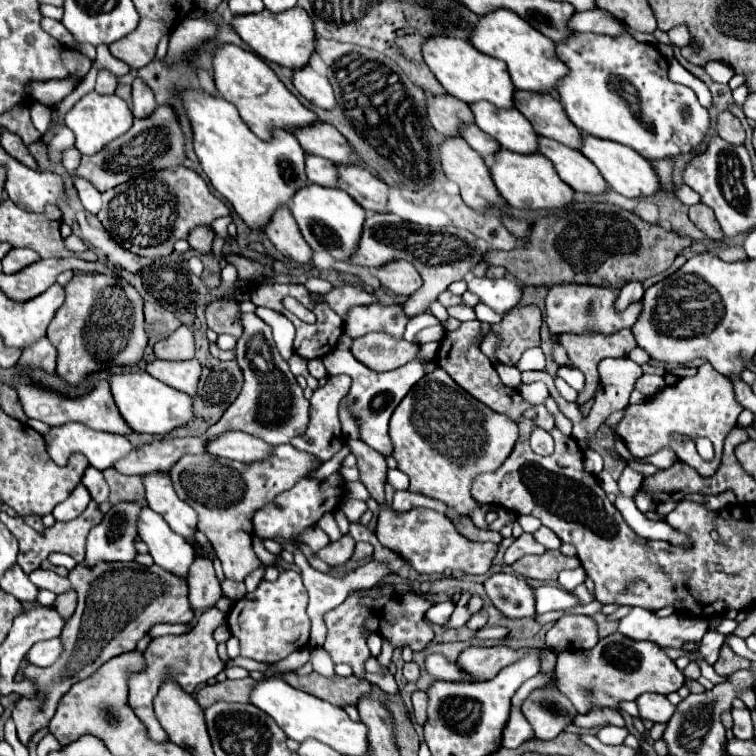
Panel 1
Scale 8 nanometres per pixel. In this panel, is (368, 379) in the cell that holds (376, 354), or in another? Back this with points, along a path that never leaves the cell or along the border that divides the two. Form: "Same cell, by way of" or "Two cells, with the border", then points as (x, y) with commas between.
Two cells, with the border (349, 349), (356, 357), (356, 360), (365, 364), (368, 368), (376, 370), (376, 372), (389, 372), (420, 358)

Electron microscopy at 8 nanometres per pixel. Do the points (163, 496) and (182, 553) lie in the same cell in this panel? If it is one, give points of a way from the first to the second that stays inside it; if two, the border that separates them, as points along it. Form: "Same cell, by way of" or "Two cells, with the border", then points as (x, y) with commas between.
Two cells, with the border (145, 505), (160, 514), (168, 523), (168, 526), (177, 535), (183, 536), (184, 540), (191, 543), (195, 549)

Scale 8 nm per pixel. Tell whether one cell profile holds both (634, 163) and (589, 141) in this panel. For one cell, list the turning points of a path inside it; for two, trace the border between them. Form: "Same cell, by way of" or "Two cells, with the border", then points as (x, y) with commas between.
Same cell, by way of (612, 150)

